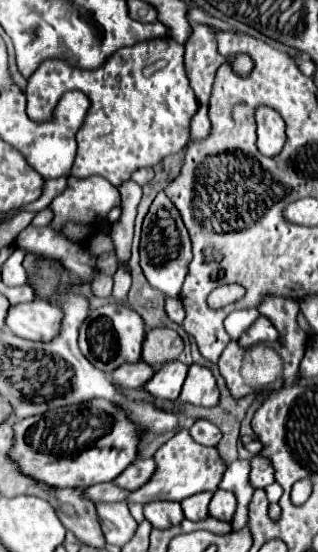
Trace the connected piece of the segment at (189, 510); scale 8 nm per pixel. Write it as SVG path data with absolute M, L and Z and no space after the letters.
M196 493L192 497L186 497L182 501L182 509L186 519L190 521L202 521L208 517L208 503L212 499L212 493Z

